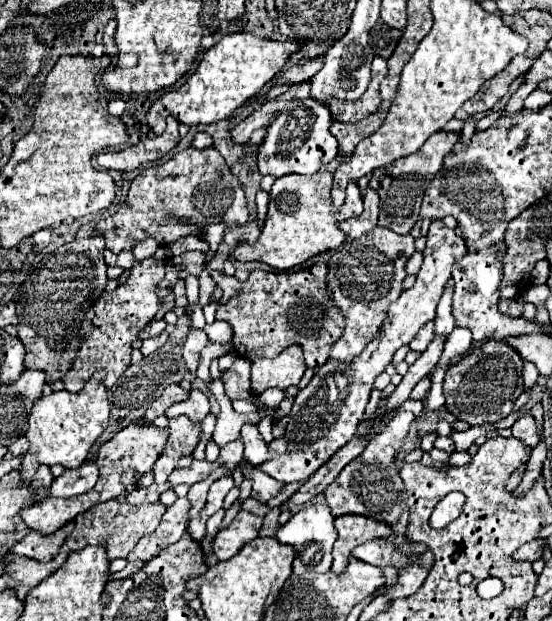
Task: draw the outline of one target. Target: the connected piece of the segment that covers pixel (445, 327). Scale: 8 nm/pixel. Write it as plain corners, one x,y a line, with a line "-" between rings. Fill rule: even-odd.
450,278
450,282
446,284
446,290
440,298
440,304
438,304
438,310
436,310
436,318
434,318
434,332
436,334
442,334
446,338
456,327
455,318
452,313
452,292
454,292
454,282

